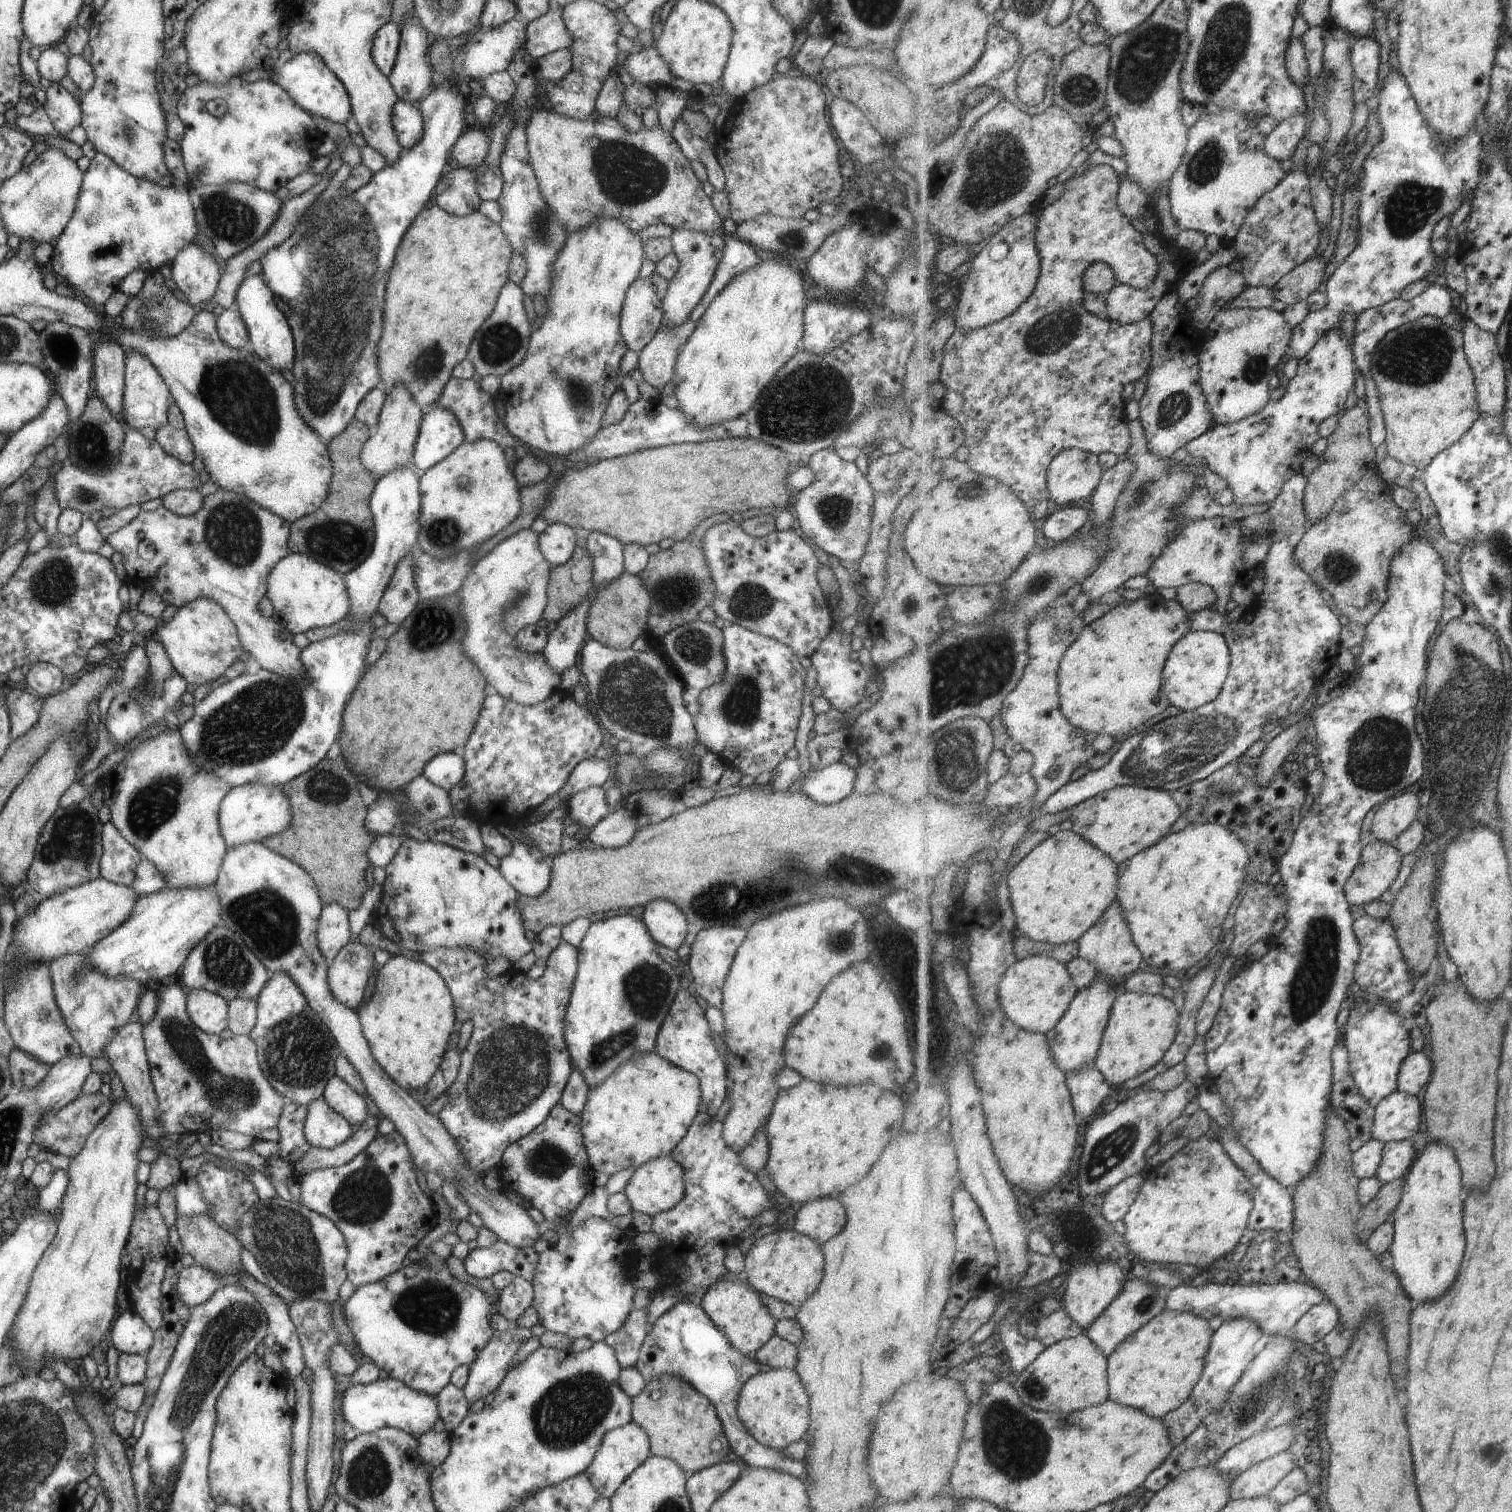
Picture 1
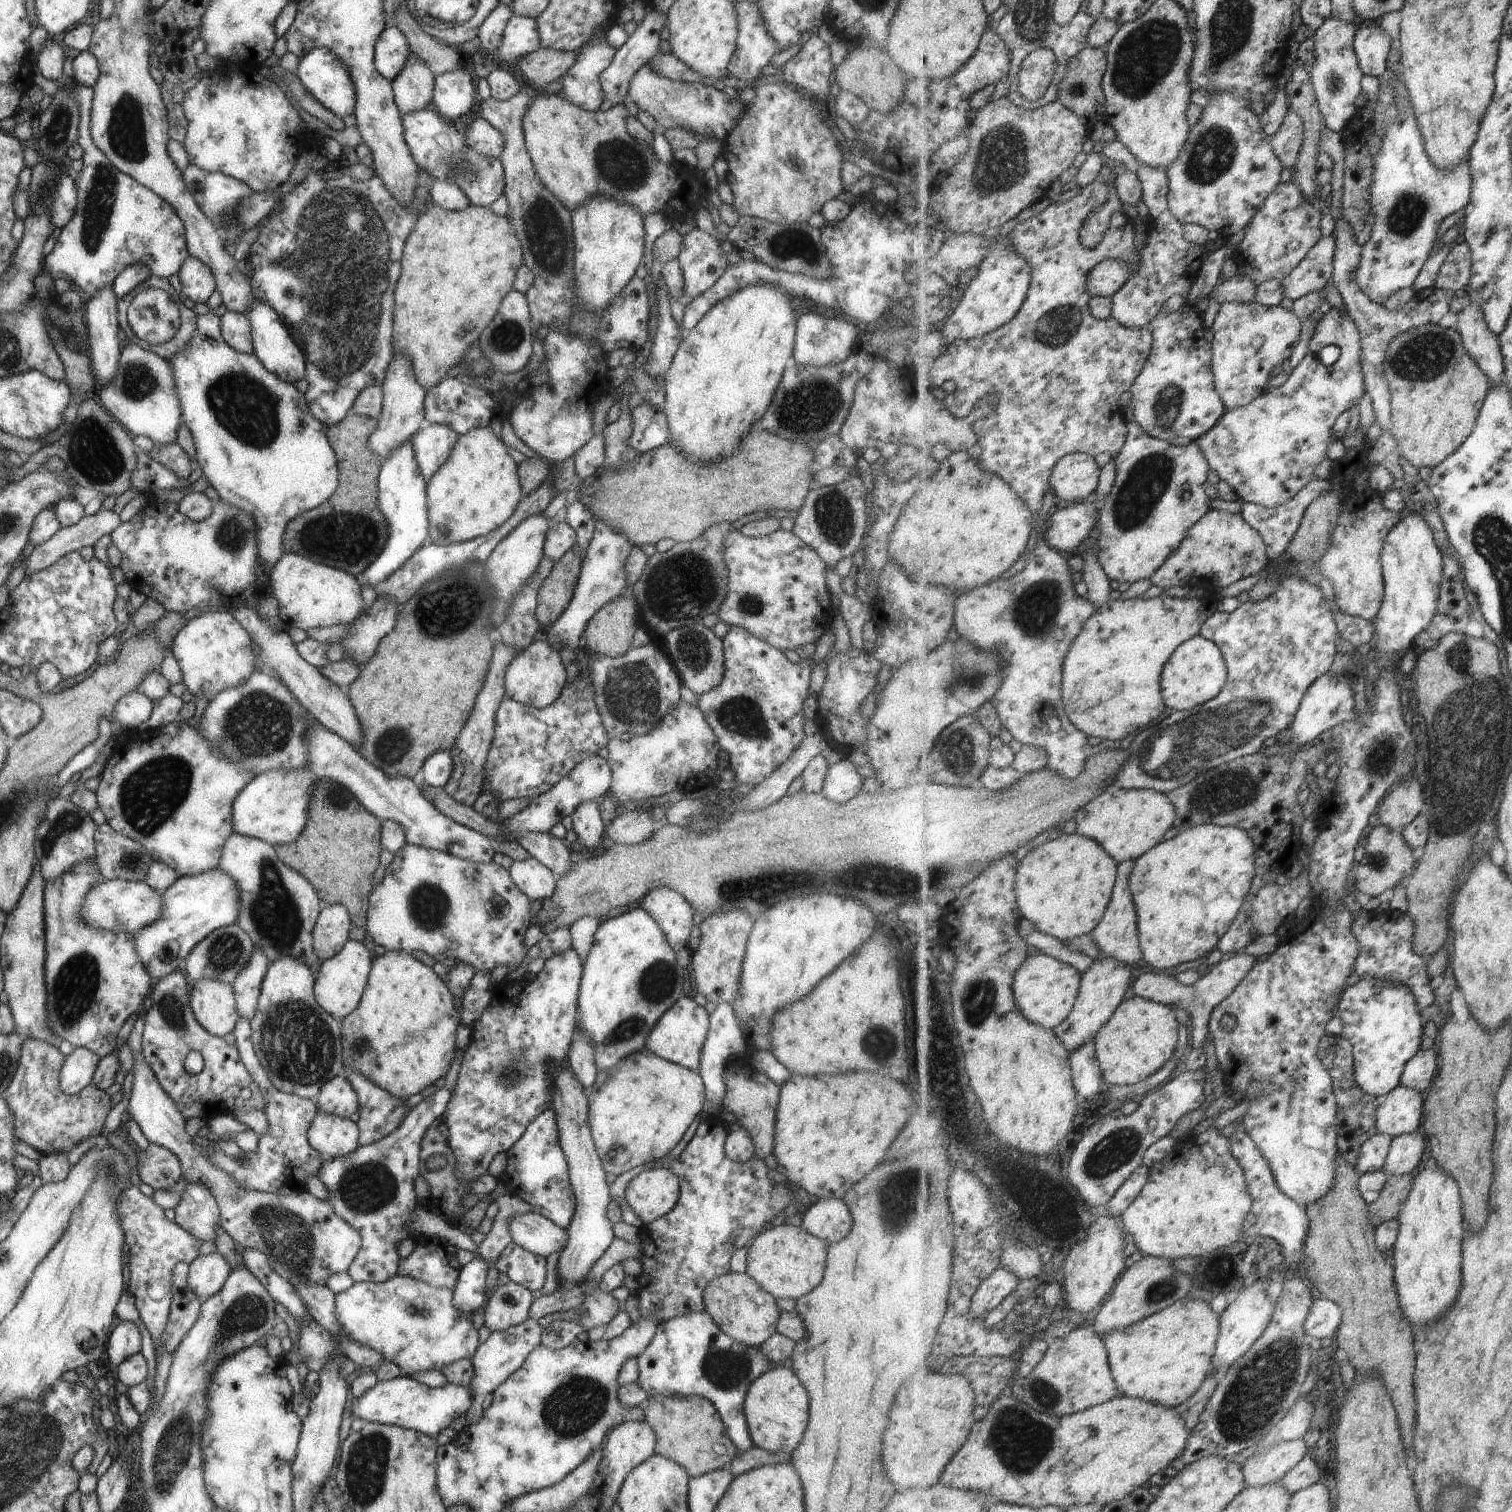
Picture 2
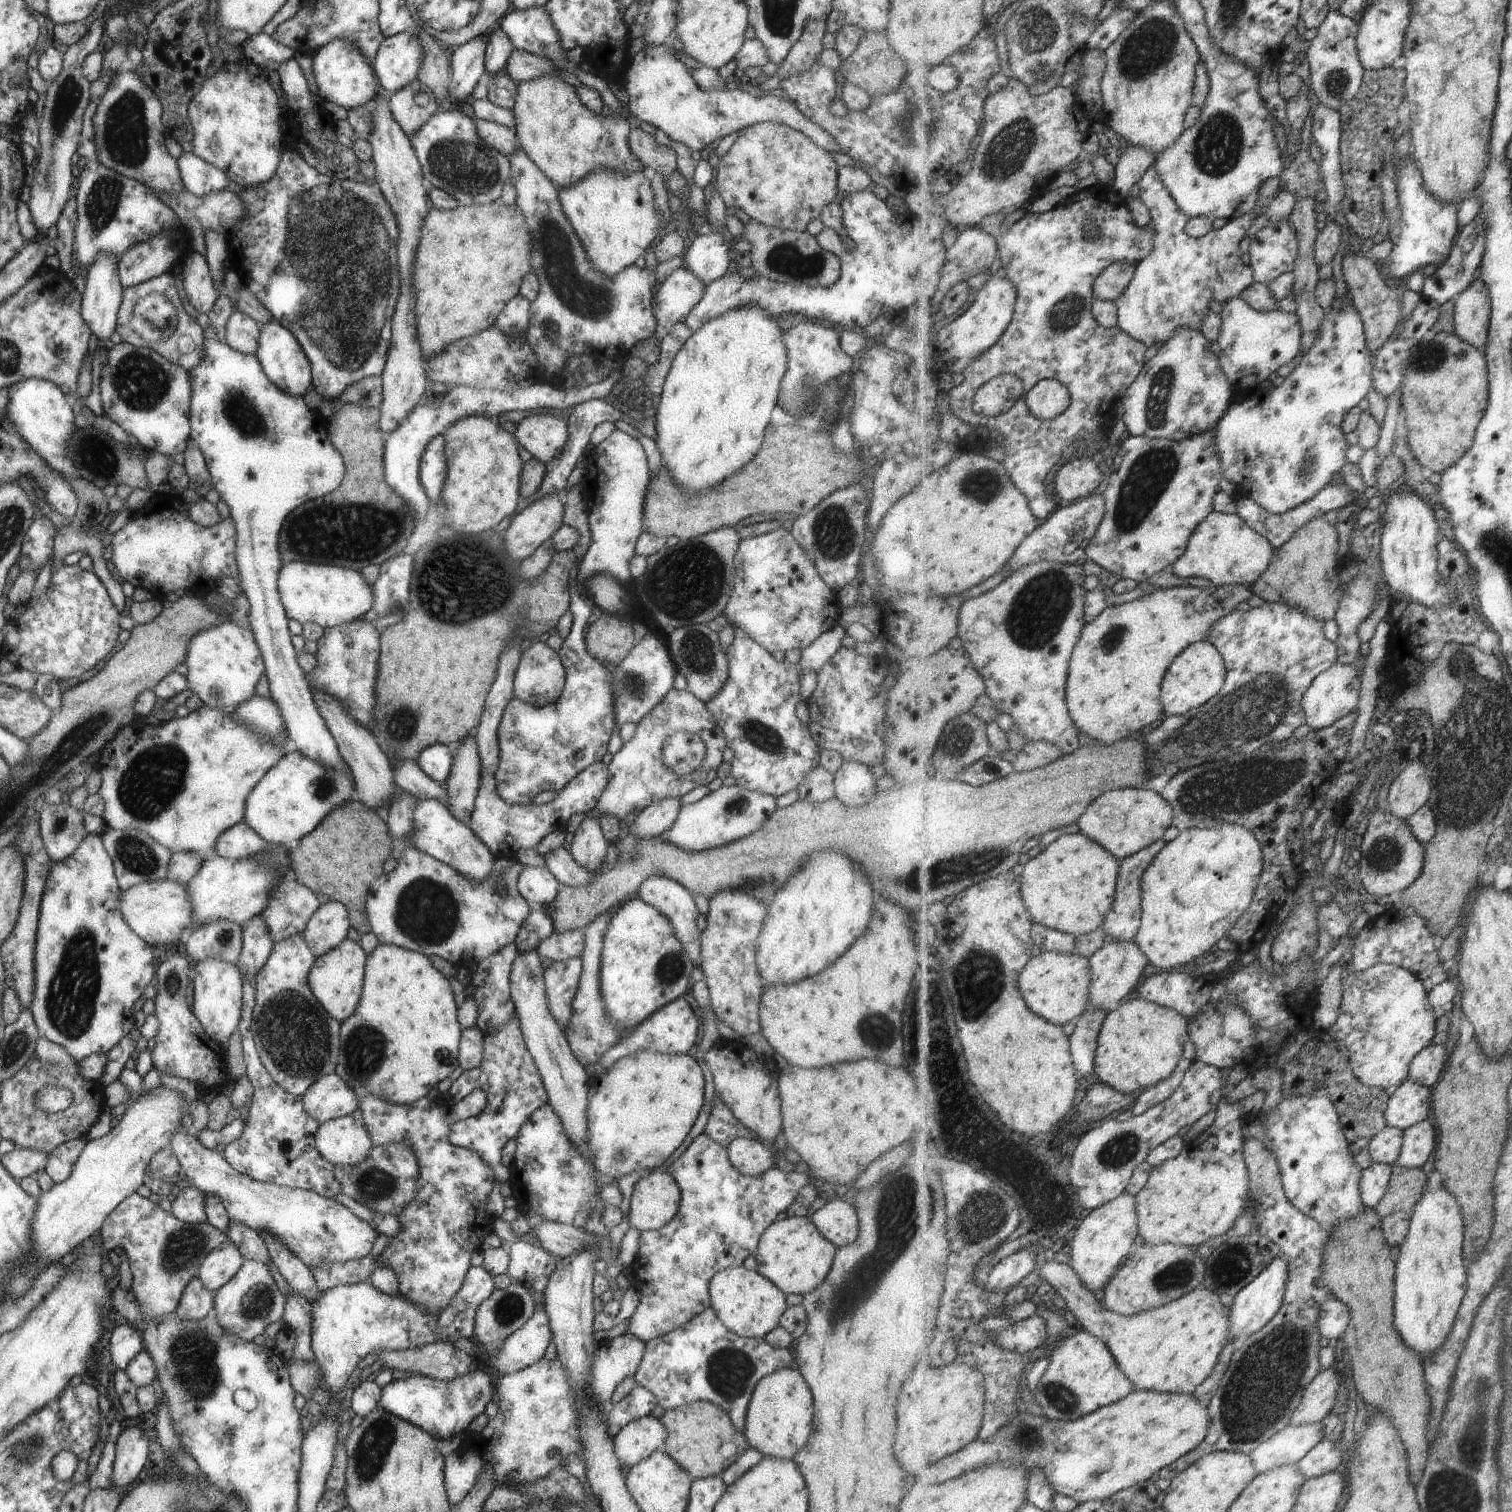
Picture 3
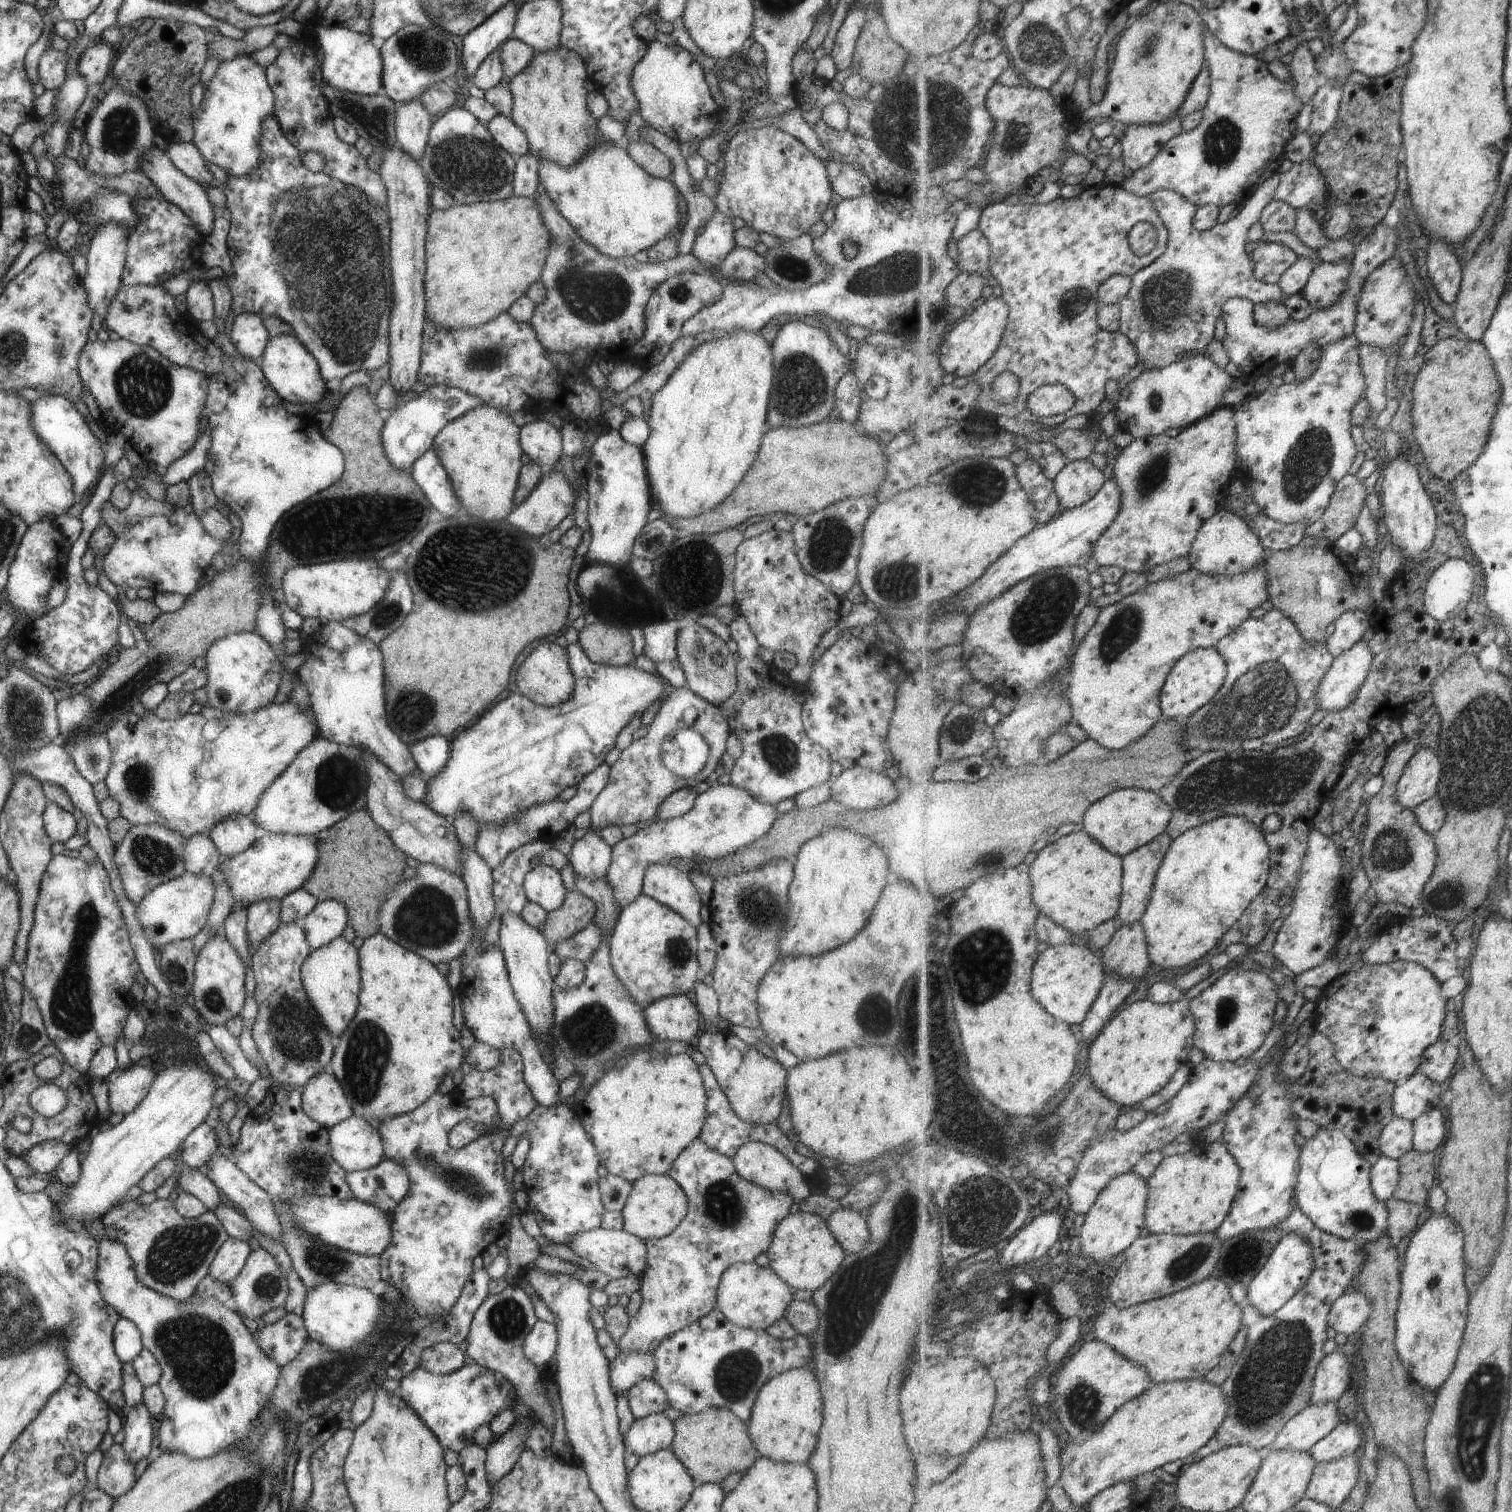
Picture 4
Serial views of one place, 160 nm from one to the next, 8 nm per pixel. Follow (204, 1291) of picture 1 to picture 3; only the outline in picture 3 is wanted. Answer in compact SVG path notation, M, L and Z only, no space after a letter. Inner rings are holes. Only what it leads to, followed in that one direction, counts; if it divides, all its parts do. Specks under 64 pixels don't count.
M225 1240L205 1256L196 1276L205 1290L216 1291L237 1272L243 1261L239 1249L230 1240Z

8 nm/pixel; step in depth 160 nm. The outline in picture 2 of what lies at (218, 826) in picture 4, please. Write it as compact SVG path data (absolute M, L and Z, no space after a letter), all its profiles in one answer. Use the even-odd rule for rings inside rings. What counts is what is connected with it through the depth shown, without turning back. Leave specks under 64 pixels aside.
M231 833L222 844L218 867L230 879L234 880L238 890L239 908L236 922L242 931L246 932L255 947L261 948L266 959L273 962L278 956L294 956L304 960L315 972L320 965L312 949L311 931L322 904L314 888L292 868L285 866L276 855L275 849L268 842L255 837Z

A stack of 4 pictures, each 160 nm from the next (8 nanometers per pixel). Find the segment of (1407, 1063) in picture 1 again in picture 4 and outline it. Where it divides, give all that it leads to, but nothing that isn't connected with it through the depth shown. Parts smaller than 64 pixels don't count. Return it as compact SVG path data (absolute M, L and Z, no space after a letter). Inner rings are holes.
M1439 1039L1424 1052L1420 1071L1439 1084L1450 1081L1454 1076L1455 1064L1459 1060L1457 1043Z

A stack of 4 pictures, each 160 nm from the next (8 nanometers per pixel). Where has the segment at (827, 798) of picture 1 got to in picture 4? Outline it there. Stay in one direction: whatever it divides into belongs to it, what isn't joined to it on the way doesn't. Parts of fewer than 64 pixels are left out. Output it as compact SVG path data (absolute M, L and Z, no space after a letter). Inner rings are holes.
M851 767L843 769L835 777L830 786L830 798L848 809L867 810L867 808L883 808L889 804L889 800L897 798L900 789L894 787L894 782L885 775L885 773L876 773L875 771L861 767Z

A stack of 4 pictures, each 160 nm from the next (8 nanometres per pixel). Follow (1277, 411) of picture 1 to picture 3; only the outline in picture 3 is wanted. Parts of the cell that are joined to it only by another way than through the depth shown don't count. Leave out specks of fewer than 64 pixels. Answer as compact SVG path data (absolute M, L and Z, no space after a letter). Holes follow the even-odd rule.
M1335 258L1333 264L1337 298L1342 298L1343 301L1336 302L1332 311L1326 313L1324 325L1319 331L1319 340L1315 341L1281 385L1269 390L1261 388L1243 402L1232 402L1215 428L1216 451L1221 457L1225 478L1235 484L1238 497L1249 497L1276 515L1295 510L1332 484L1332 478L1347 464L1350 445L1343 428L1345 417L1374 388L1373 358L1364 322L1353 302L1348 300L1349 290L1342 271L1342 260Z

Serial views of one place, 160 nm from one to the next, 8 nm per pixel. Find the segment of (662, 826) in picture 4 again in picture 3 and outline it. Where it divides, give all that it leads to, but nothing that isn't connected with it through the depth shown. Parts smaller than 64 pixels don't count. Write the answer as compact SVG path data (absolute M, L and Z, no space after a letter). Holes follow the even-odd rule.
M721 785L693 803L681 805L673 824L659 836L670 845L699 852L726 845L755 832L775 810L775 797L748 791L737 785Z

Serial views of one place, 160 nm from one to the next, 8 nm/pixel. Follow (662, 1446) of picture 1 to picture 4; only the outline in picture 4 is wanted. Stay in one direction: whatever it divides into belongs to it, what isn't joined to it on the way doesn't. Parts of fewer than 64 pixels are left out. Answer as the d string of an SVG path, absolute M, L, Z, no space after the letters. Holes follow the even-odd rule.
M709 1407L698 1413L681 1415L674 1424L674 1437L670 1448L683 1463L690 1477L698 1483L720 1483L723 1477L734 1472L745 1472L759 1456L747 1432L747 1422L738 1419L729 1409Z

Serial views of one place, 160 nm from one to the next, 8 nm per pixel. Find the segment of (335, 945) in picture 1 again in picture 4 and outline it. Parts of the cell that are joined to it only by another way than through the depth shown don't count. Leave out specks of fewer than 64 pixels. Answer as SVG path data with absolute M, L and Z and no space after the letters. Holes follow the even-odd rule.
M322 900L299 920L298 925L304 932L306 943L315 950L341 935L347 922L344 904L338 900Z

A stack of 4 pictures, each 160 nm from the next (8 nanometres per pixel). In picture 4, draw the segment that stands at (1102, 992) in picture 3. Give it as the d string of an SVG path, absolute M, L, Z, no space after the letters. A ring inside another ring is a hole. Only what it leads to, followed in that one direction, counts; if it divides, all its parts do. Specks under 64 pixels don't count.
M1142 922L1133 923L1132 925L1121 924L1113 940L1104 948L1103 952L1106 972L1113 971L1128 979L1136 979L1140 978L1140 976L1145 976L1147 968L1149 968L1149 965L1152 963L1148 951L1145 927Z

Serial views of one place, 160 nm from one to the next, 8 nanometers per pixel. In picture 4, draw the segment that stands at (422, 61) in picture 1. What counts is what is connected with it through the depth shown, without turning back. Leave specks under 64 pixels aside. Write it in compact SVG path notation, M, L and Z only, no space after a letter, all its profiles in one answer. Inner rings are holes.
M419 99L397 104L394 112L396 144L419 163L428 141L431 115Z

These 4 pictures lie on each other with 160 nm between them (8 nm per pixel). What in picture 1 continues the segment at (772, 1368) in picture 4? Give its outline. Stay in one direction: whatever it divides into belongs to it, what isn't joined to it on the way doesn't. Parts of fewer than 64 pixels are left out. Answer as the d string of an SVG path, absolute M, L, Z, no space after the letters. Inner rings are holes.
M680 1301L669 1310L663 1312L650 1326L645 1340L641 1344L637 1361L634 1365L643 1376L645 1383L653 1376L669 1374L681 1376L681 1380L689 1382L715 1408L716 1416L721 1422L725 1438L731 1449L731 1455L743 1465L759 1468L771 1468L777 1472L785 1472L789 1476L807 1478L807 1468L802 1460L791 1460L780 1451L759 1445L741 1426L737 1420L737 1394L741 1386L757 1371L757 1363L753 1357L745 1357L729 1344L726 1337L713 1325L705 1312L697 1304Z

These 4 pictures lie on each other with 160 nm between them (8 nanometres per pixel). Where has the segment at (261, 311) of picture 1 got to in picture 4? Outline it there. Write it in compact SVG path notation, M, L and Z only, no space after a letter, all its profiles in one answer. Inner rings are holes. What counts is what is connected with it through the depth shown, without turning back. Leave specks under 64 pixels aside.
M294 335L270 336L258 363L271 388L287 402L315 405L328 392L321 378L317 361Z

